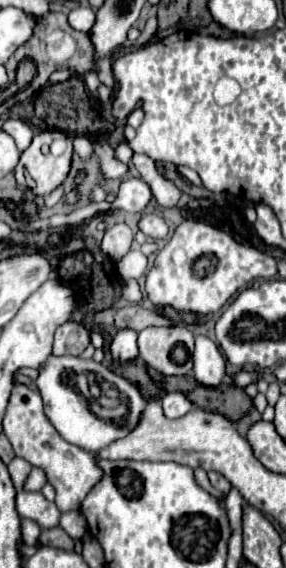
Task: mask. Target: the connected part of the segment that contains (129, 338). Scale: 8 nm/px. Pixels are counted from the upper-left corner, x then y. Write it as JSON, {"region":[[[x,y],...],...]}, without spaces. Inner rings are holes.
{"region":[[[130,328],[118,330],[112,336],[110,342],[110,354],[120,362],[130,362],[138,356],[138,344],[136,344],[136,332]]]}

